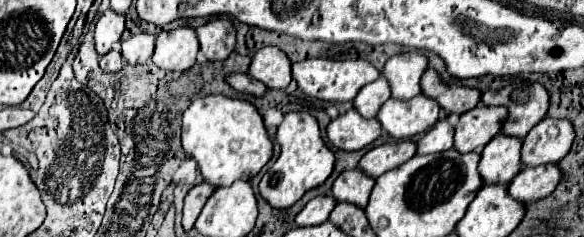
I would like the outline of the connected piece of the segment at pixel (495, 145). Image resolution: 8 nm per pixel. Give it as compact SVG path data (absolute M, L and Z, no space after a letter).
M497 134L481 152L479 174L483 178L483 184L507 186L509 180L521 170L519 150L521 138Z

